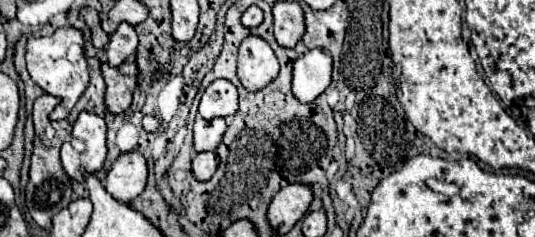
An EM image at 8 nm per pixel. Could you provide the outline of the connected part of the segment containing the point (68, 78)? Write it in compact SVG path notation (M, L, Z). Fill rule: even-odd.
M70 25L58 29L50 37L36 37L28 39L26 45L26 65L32 81L42 87L44 93L58 97L62 103L55 107L49 118L53 121L65 119L78 97L84 93L88 85L88 67L84 59L84 39L82 33ZM62 105L62 106L61 106ZM68 109L68 111L66 110Z

